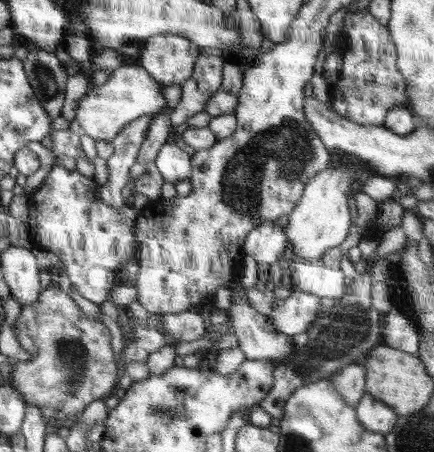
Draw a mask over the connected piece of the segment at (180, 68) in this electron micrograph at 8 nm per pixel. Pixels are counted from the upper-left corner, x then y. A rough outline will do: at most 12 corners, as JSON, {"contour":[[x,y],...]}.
{"contour":[[174,33],[140,43],[137,61],[161,85],[183,84],[199,46]]}

